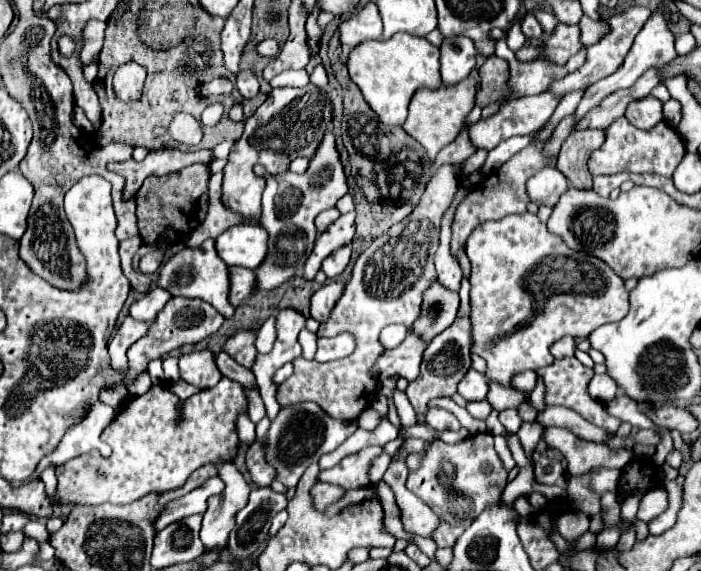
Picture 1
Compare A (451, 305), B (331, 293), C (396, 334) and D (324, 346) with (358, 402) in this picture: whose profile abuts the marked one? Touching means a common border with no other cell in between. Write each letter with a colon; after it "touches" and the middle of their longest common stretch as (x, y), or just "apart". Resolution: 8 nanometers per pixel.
A: touches (423, 302)
B: touches (334, 304)
C: touches (387, 326)
D: touches (333, 336)

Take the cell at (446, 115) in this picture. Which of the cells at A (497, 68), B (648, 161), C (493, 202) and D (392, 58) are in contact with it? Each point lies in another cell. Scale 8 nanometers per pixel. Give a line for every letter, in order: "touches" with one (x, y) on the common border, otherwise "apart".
A: touches (477, 89)
B: apart
C: apart
D: touches (413, 96)

